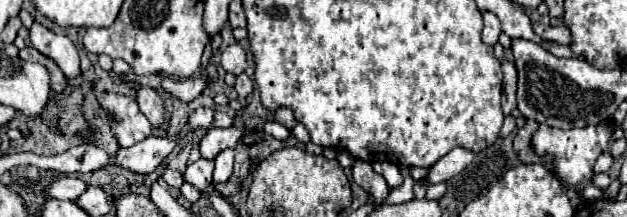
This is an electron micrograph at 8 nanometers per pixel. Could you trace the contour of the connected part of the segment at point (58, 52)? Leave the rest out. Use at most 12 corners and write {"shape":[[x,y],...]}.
{"shape":[[44,24],[30,26],[30,42],[50,56],[68,78],[82,74],[68,36]]}

